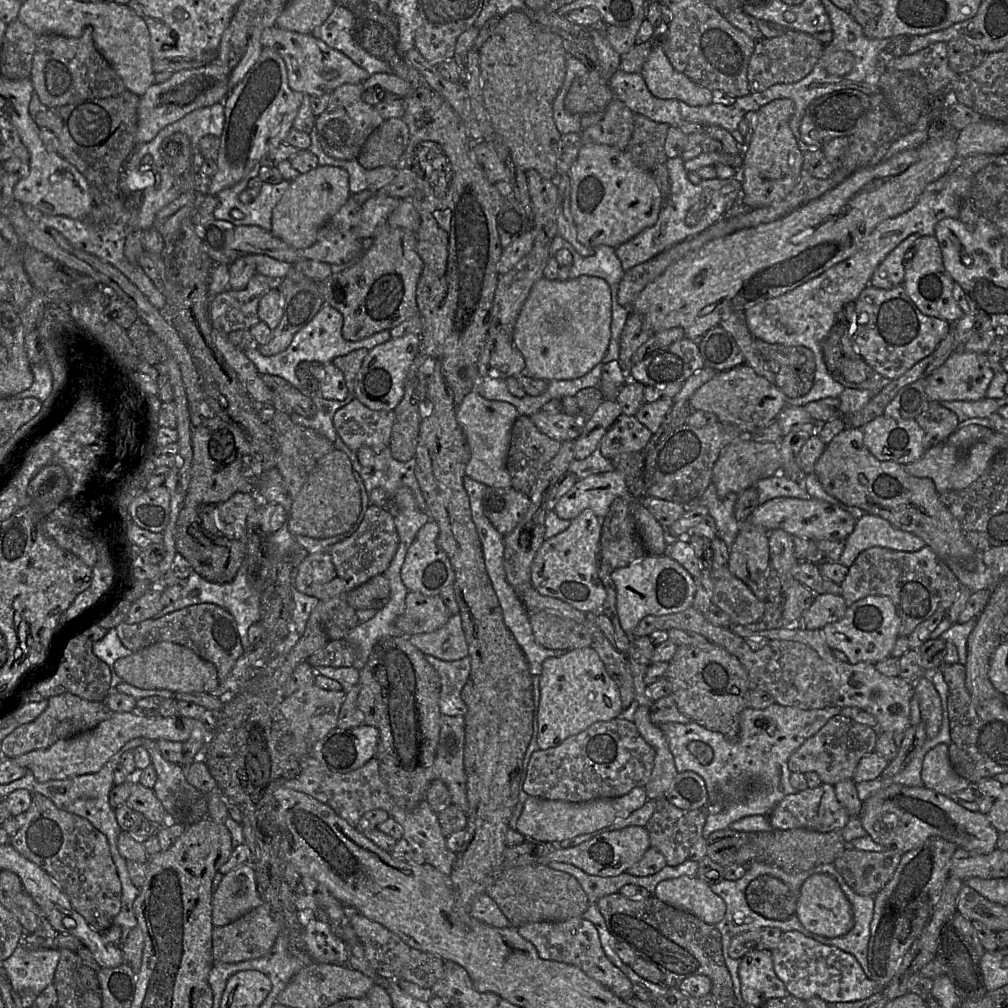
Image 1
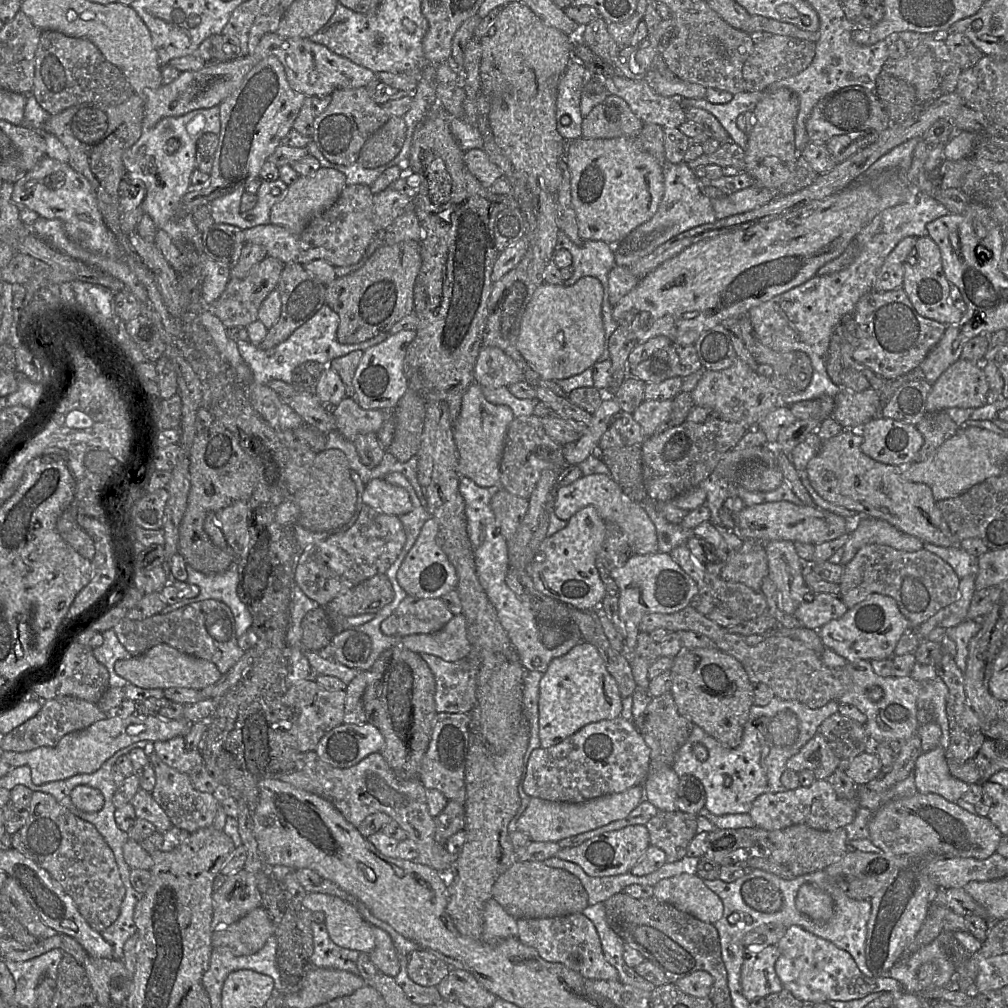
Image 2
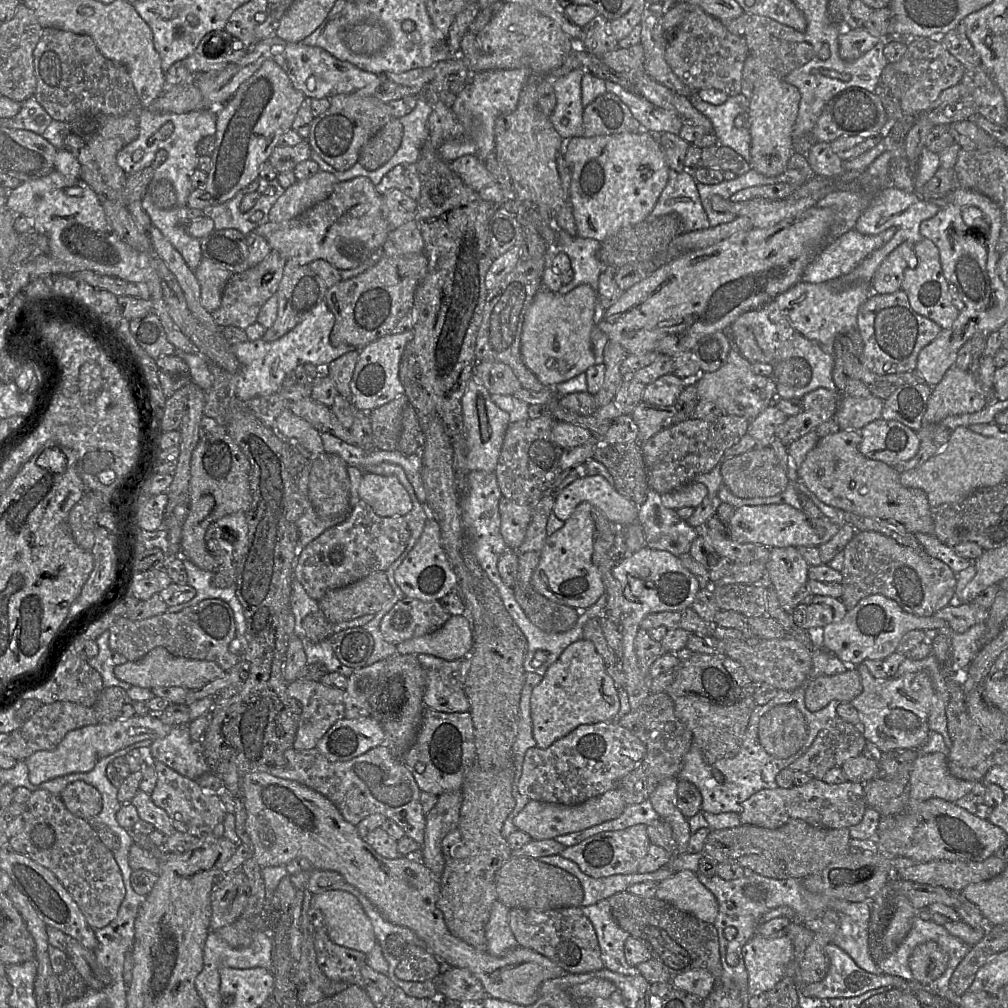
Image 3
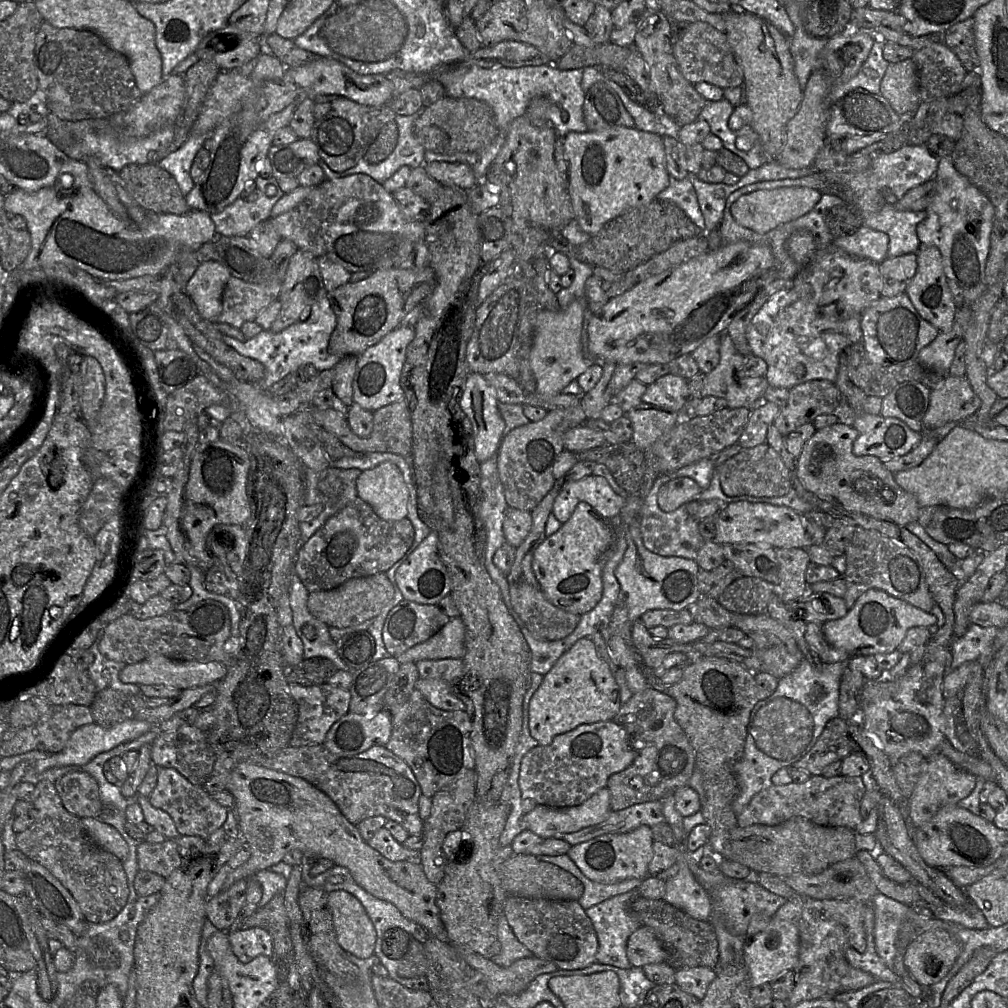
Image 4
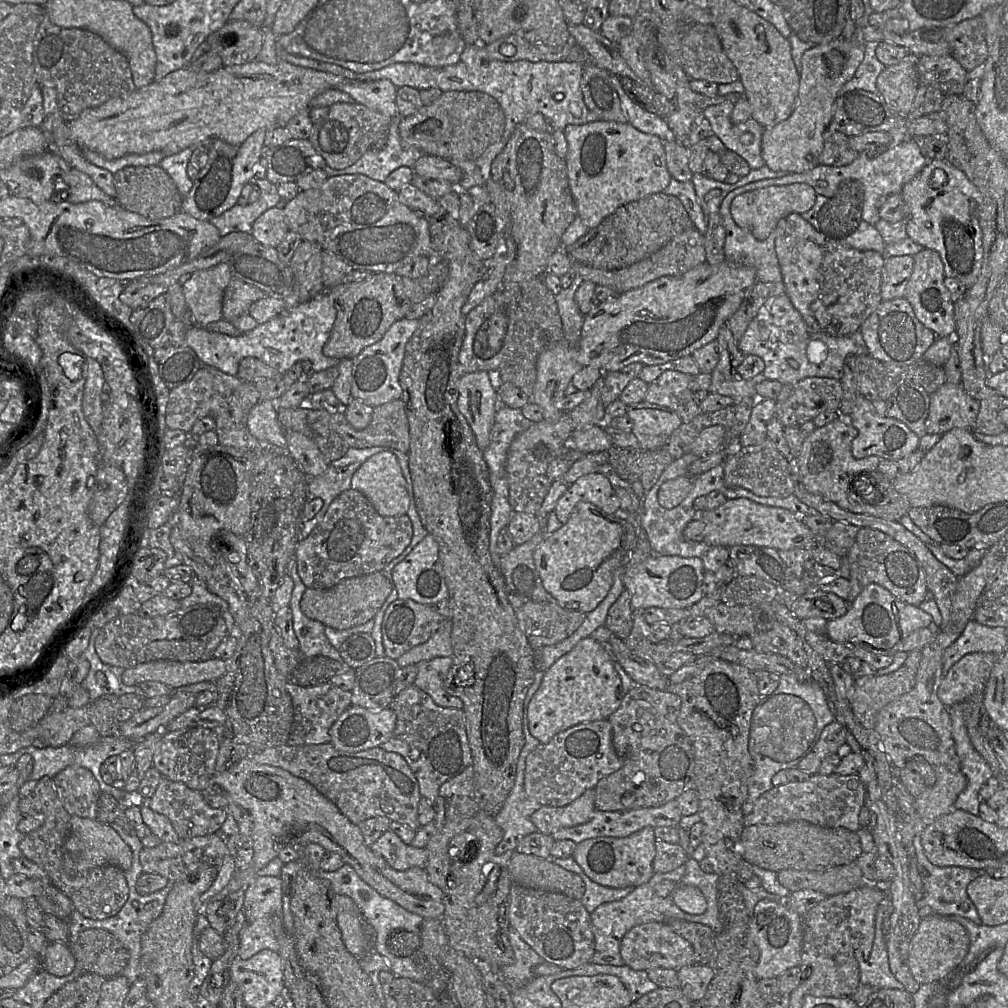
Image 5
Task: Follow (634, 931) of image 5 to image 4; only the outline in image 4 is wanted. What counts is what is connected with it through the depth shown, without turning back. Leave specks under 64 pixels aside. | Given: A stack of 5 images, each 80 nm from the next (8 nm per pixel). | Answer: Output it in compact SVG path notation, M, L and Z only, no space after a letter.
M640 926L627 941L627 959L631 968L648 964L665 963L665 952L651 929Z

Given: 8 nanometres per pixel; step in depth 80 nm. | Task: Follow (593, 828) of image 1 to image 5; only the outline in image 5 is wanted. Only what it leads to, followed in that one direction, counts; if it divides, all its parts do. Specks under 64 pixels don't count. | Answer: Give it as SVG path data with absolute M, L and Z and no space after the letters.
M588 789L564 807L542 806L532 814L531 821L538 832L551 835L558 829L586 823L595 811L595 790Z

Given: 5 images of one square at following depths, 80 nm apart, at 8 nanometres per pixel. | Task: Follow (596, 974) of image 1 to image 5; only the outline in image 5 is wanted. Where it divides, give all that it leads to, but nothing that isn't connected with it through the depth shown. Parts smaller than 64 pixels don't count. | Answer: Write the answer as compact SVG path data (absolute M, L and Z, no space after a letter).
M513 883L509 893L510 927L545 962L575 969L591 962L595 943L590 913L580 900Z

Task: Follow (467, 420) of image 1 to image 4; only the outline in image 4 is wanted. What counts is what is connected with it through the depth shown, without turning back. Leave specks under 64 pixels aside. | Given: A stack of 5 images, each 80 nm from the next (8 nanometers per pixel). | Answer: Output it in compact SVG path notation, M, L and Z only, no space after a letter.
M471 372L467 376L460 406L472 424L475 455L482 463L497 454L505 429L495 390L485 375Z

